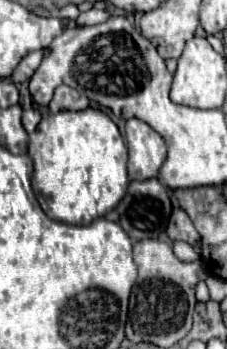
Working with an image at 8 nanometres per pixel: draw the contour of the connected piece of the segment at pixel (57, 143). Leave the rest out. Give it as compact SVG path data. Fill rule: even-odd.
M88 107L86 111L60 111L56 115L46 115L36 127L36 131L30 135L28 155L34 161L32 189L36 193L40 207L50 219L72 225L88 225L94 219L104 217L110 209L114 209L126 194L128 153L124 138L108 115L92 107Z

